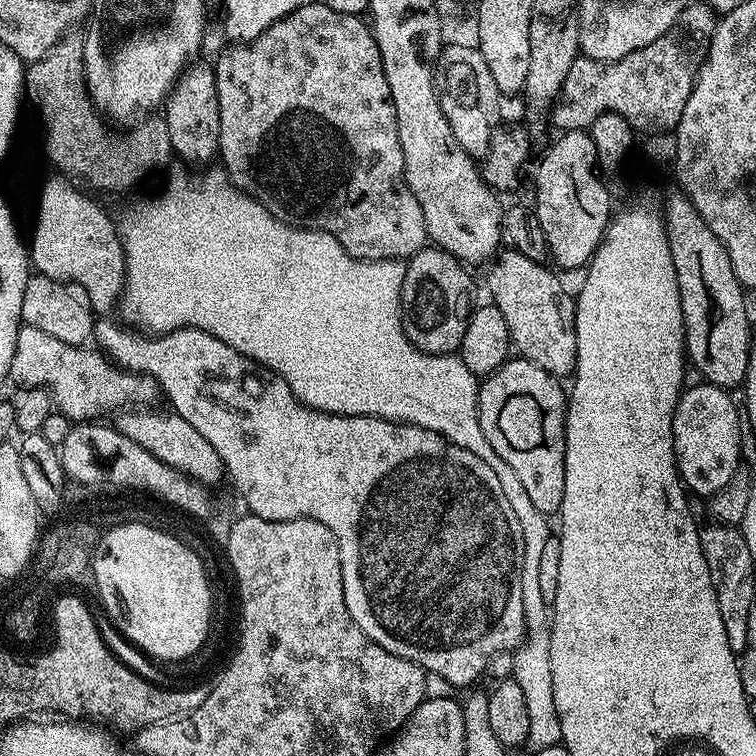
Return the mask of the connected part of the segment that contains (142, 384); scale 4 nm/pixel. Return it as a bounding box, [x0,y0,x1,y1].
[10,324,158,422]

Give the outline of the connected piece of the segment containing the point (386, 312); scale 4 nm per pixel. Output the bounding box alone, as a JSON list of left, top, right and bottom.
[118,166,562,750]

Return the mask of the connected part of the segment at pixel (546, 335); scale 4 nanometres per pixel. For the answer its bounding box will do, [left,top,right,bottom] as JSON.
[488,246,578,373]

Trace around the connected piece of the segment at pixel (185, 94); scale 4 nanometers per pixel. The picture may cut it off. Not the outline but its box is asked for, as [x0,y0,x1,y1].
[162,62,220,166]

